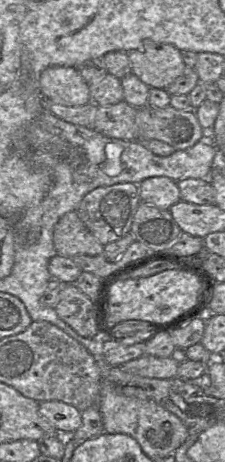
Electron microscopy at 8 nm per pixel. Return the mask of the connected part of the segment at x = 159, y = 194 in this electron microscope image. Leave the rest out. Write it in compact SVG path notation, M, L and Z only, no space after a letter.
M157 176L143 180L139 184L140 201L159 209L170 208L180 201L177 182L169 177Z

